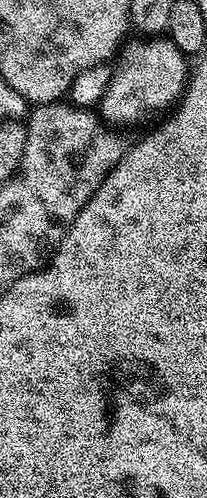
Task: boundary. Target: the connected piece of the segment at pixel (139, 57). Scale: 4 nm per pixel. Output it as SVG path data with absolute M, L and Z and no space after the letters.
M167 36L138 38L137 42L123 43L115 59L116 71L113 72L112 79L109 80L108 87L100 98L99 113L112 124L130 122L150 110L167 111L183 95L190 77L190 66L184 63L187 62L186 56L172 43L171 38Z

